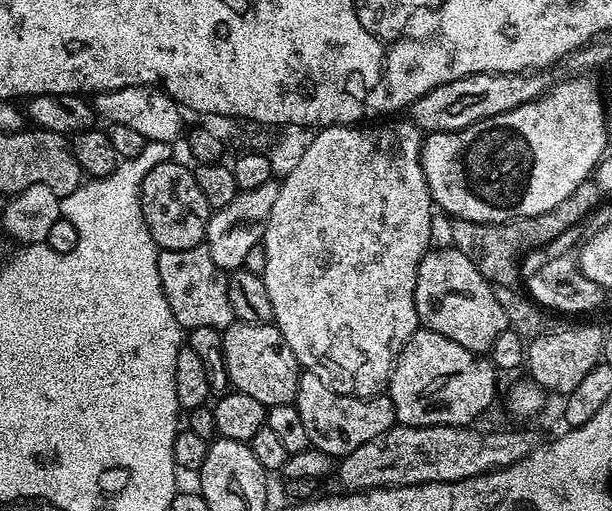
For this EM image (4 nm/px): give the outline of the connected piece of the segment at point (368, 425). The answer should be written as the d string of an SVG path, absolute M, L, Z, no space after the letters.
M316 372L301 373L294 404L298 408L298 416L302 416L302 425L306 427L309 447L321 450L323 454L349 454L354 452L354 448L382 436L397 425L394 404L388 397L358 398L351 392L339 394L331 390Z

